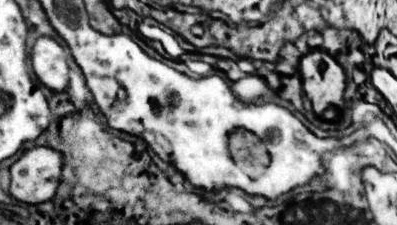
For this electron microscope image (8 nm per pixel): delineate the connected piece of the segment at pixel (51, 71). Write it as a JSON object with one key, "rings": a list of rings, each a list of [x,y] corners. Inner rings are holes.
{"rings":[[[38,37],[32,47],[32,67],[38,79],[52,91],[64,91],[68,85],[68,63],[64,47],[52,37]]]}

